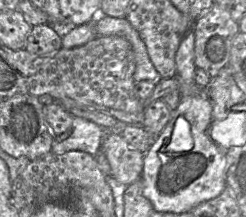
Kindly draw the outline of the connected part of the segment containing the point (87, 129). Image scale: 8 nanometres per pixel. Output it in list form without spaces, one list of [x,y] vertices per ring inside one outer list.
[[[73,117],[71,135],[64,141],[53,142],[51,151],[64,154],[69,151],[83,151],[96,155],[101,151],[102,141],[106,132],[103,127],[80,117]]]

